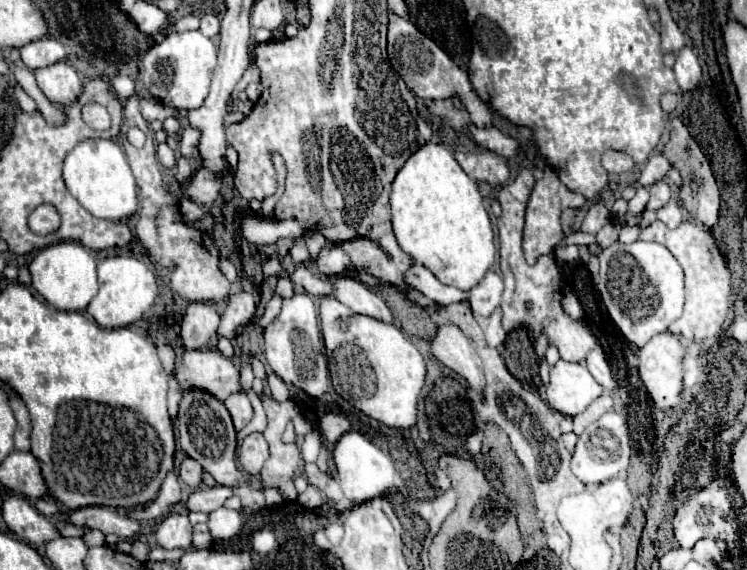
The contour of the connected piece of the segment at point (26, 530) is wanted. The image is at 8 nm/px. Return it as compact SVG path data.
M12 494L4 500L2 518L20 540L32 546L44 546L50 540L62 536L56 524L52 524L24 496L18 494Z

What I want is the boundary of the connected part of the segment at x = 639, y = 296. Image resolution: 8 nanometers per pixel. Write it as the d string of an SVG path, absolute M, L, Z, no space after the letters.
M614 242L600 252L600 278L596 290L620 332L638 348L680 318L684 304L684 274L666 246L656 242Z

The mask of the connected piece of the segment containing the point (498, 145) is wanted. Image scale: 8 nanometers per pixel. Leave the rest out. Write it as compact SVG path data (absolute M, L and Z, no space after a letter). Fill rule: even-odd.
M468 126L468 136L472 142L476 142L484 150L492 150L504 158L512 158L516 154L518 142L514 138L504 136L500 130L496 132L480 132L476 126Z

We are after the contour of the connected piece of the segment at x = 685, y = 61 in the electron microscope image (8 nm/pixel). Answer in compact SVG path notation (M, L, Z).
M684 46L678 56L676 56L676 64L674 64L674 74L676 80L680 84L682 90L692 90L698 86L700 80L700 64L696 54L692 52L692 48Z

